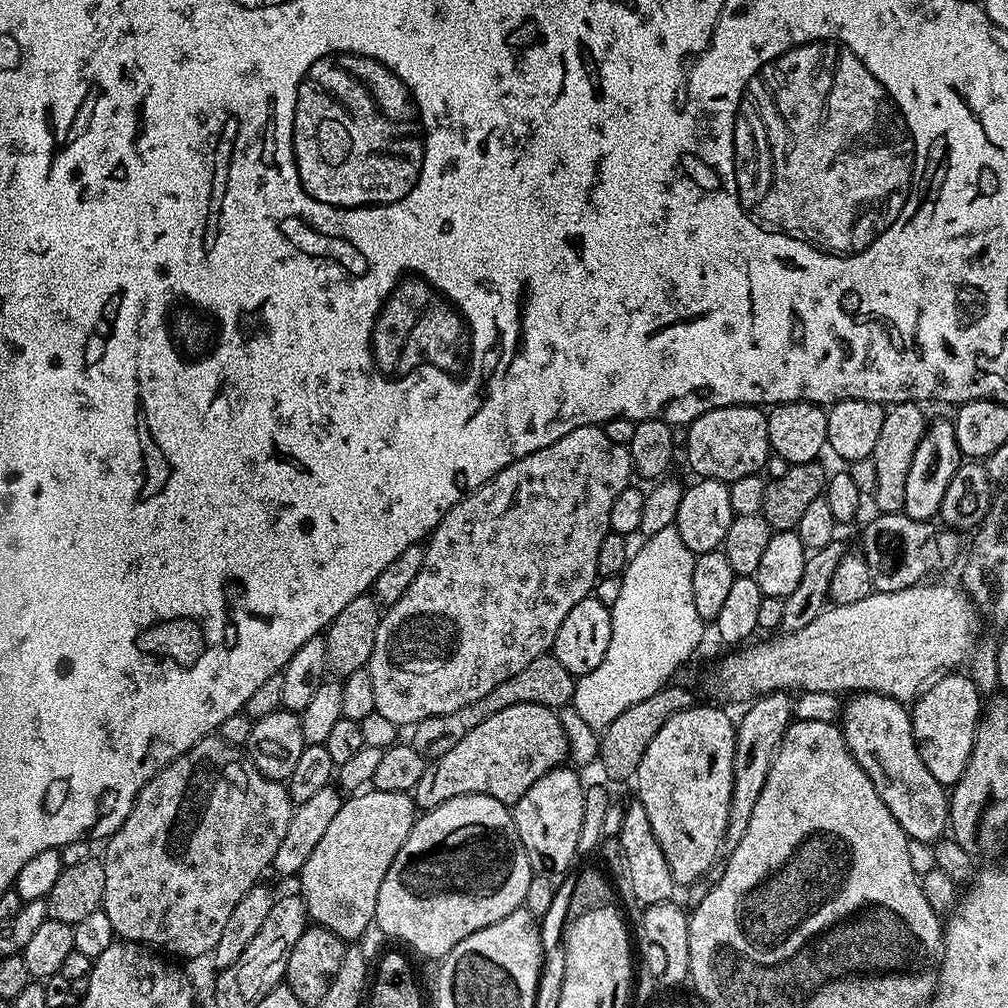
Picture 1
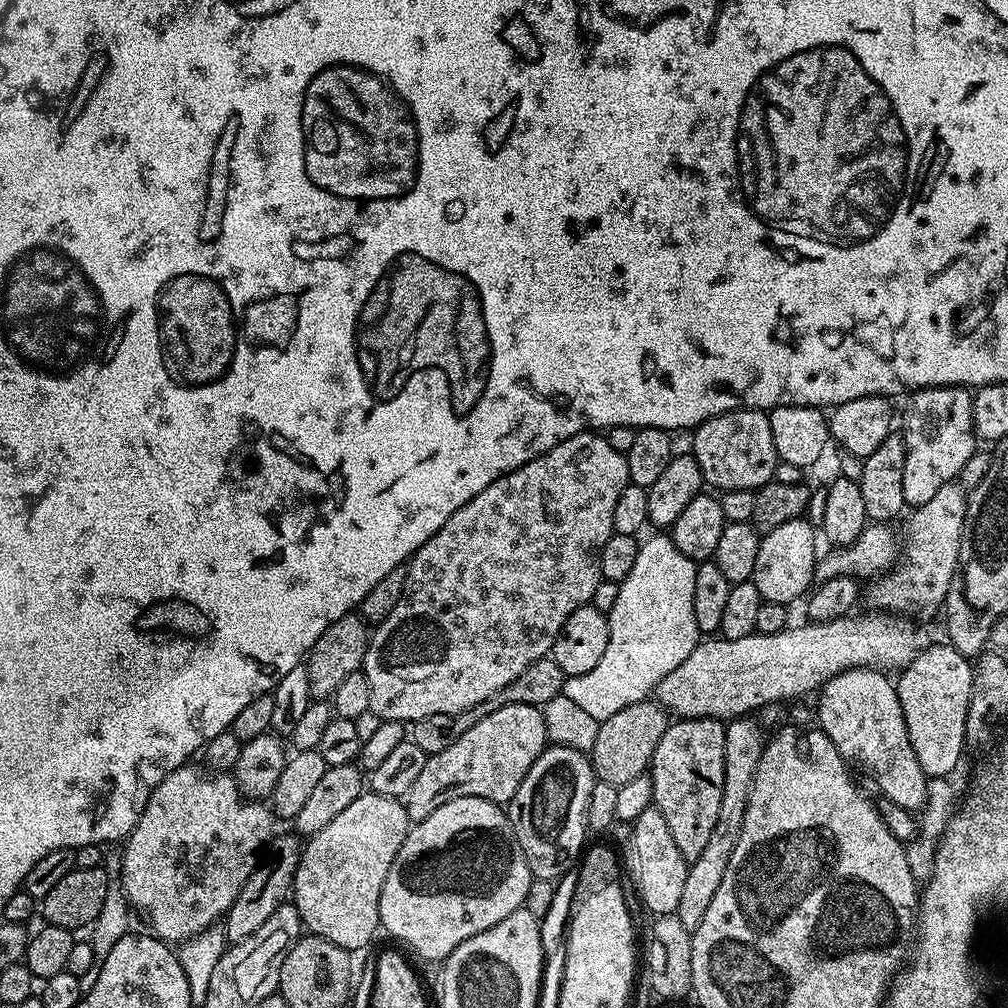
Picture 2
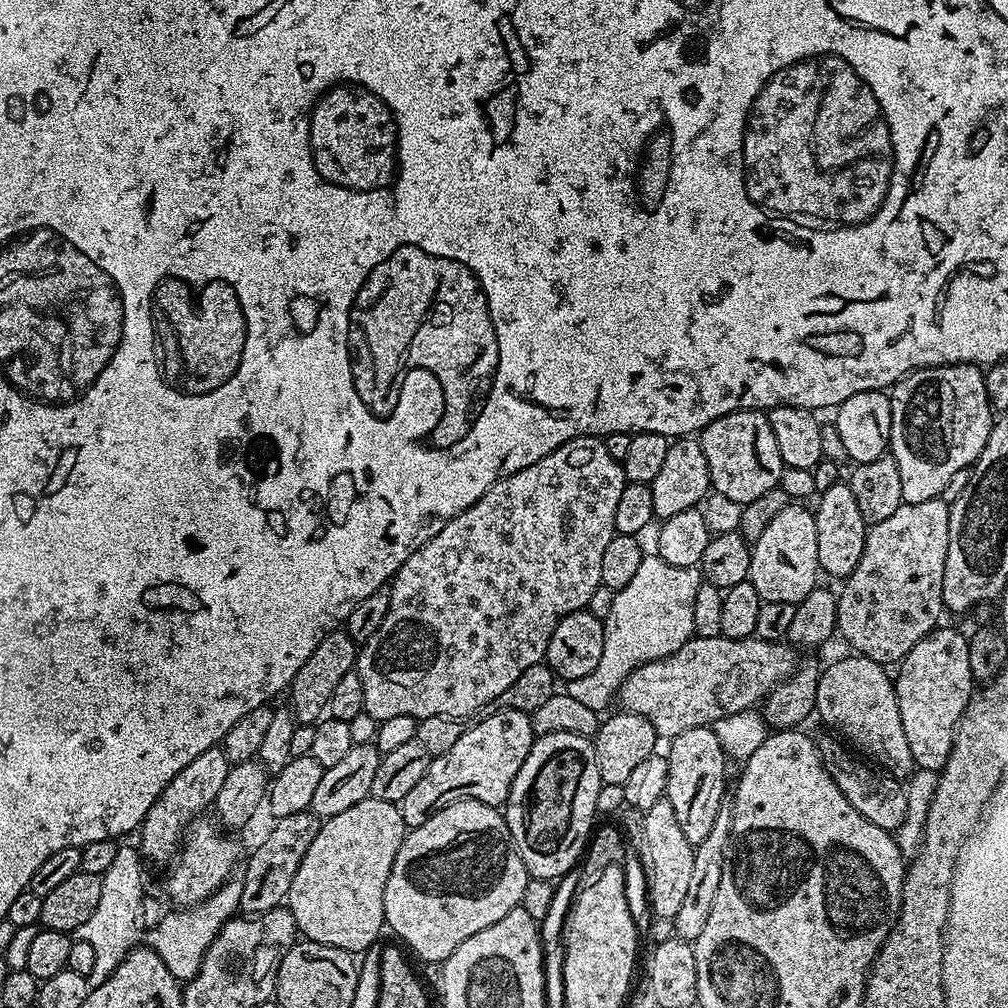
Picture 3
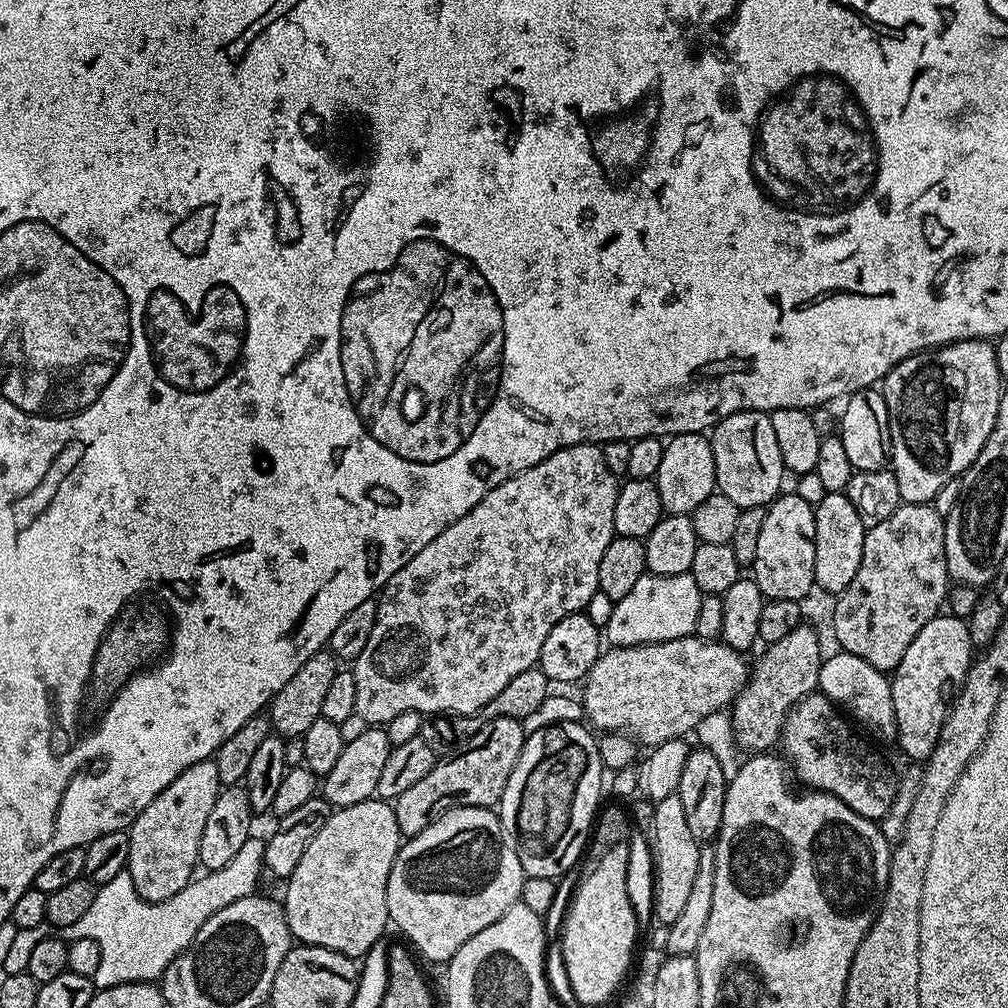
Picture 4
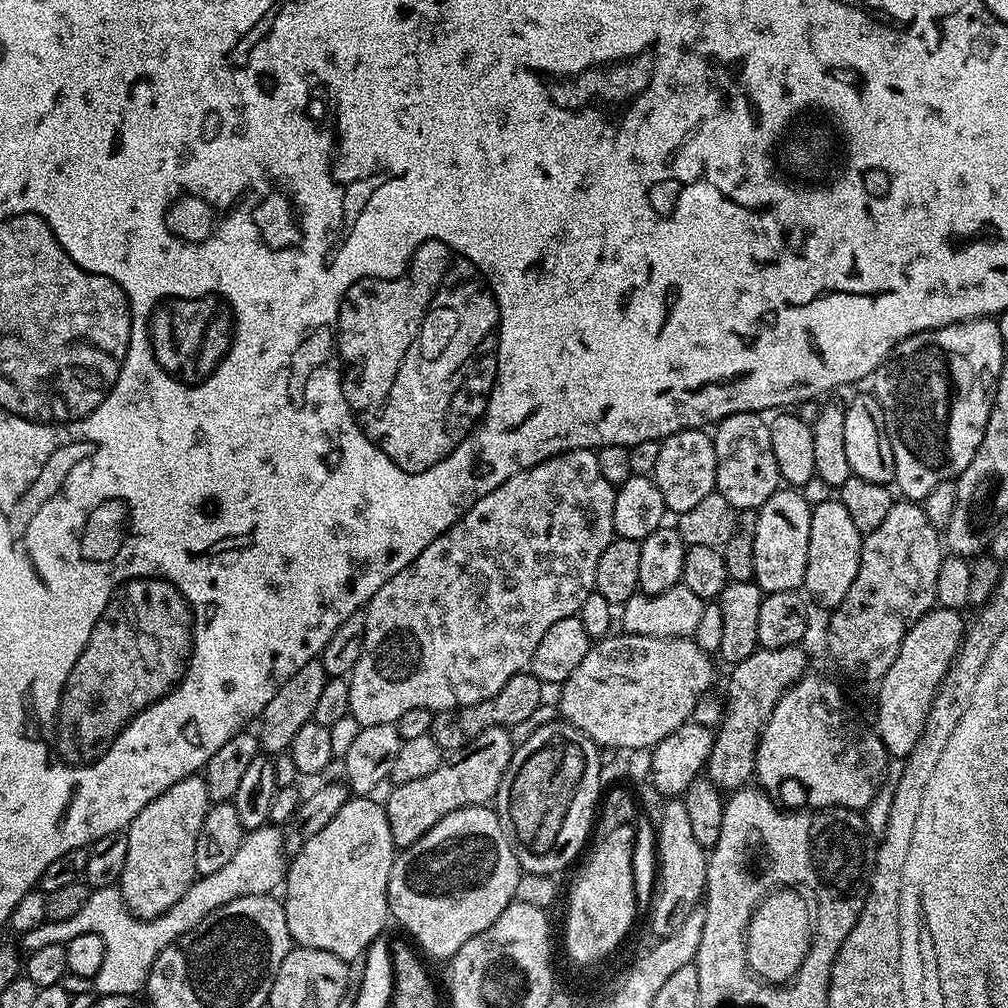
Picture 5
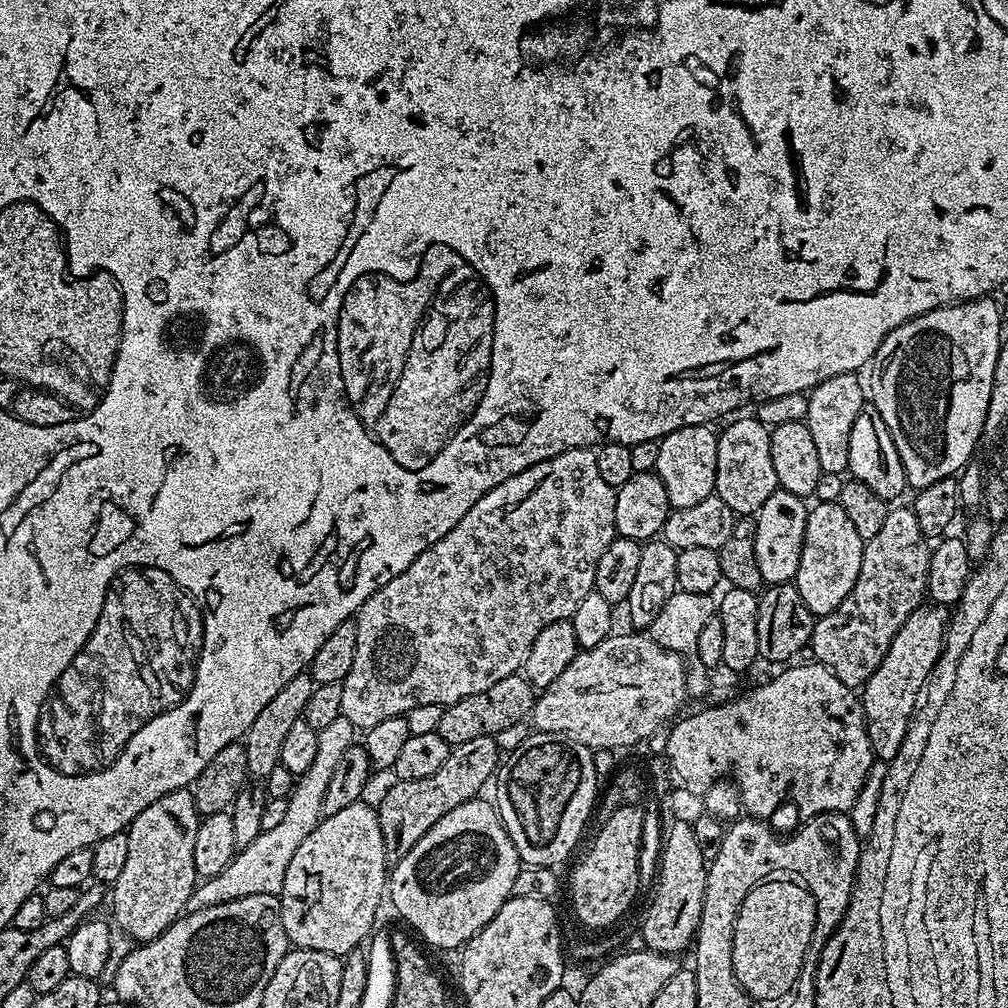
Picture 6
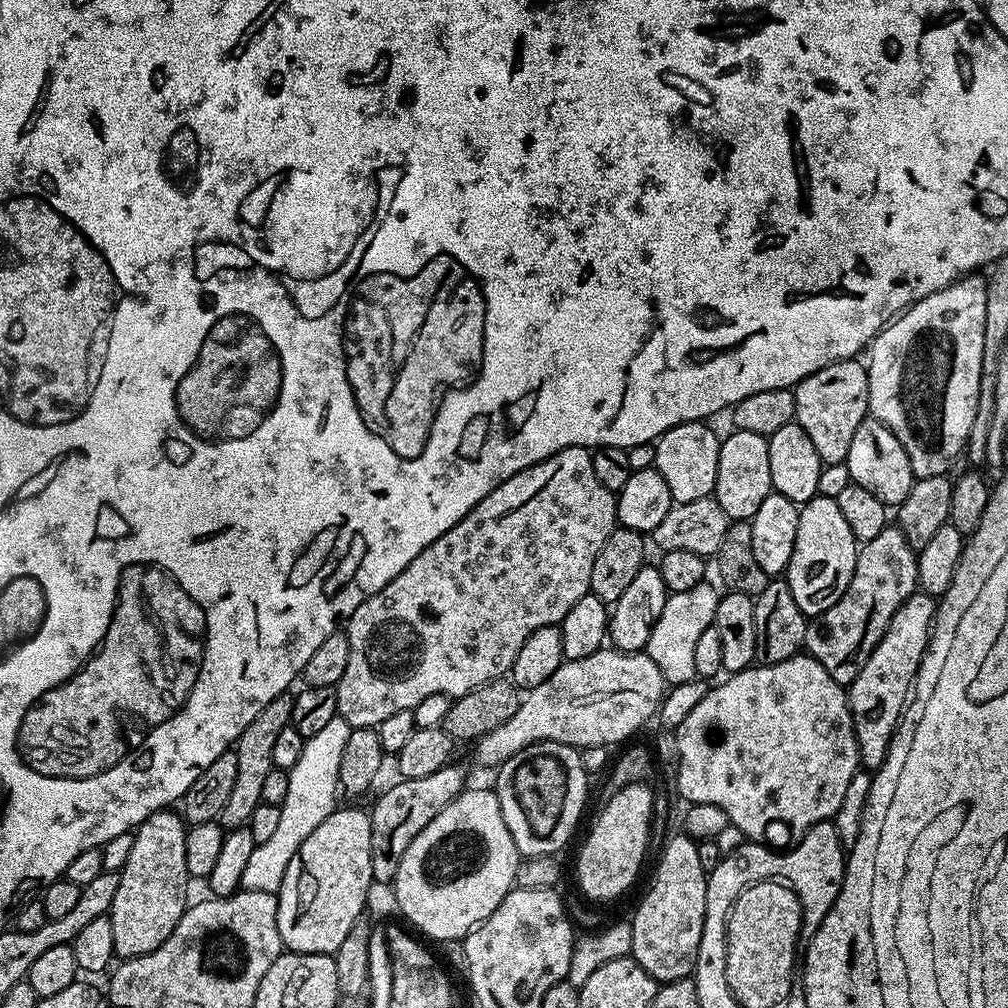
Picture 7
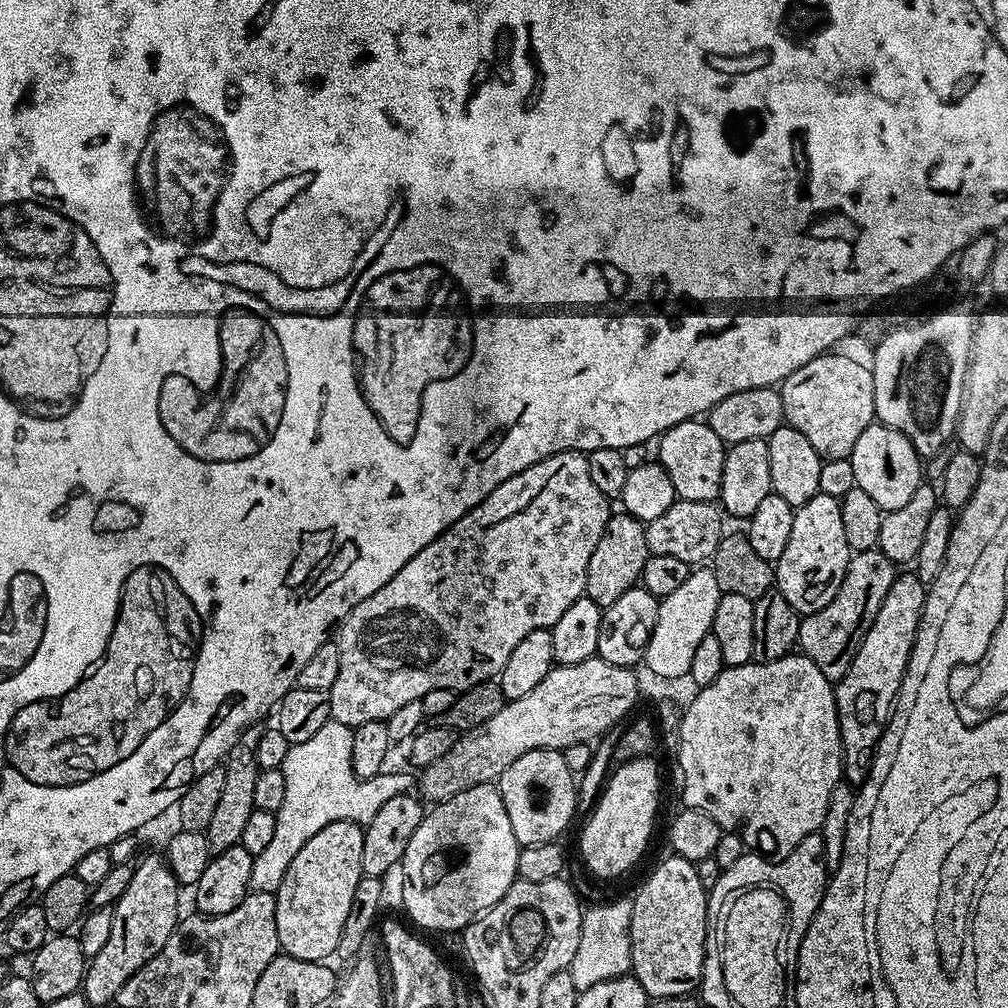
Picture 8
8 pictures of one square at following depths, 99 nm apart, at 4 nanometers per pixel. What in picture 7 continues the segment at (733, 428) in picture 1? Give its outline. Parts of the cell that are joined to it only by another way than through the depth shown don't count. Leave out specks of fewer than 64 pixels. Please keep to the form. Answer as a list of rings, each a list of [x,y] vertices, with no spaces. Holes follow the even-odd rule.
[[[732,430],[720,442],[720,453],[718,454],[718,478],[716,479],[716,490],[714,498],[718,506],[728,515],[729,521],[746,520],[751,521],[754,514],[758,514],[758,506],[766,502],[766,498],[772,491],[772,479],[770,478],[770,450],[768,449],[768,437],[762,434],[750,434],[750,430]]]

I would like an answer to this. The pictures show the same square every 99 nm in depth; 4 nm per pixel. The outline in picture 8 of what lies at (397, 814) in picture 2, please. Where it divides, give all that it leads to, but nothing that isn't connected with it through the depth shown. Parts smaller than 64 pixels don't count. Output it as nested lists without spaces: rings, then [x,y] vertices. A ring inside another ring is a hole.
[[[343,820],[330,822],[294,857],[294,862],[282,878],[282,886],[276,897],[276,925],[280,947],[285,953],[303,960],[327,961],[338,946],[338,934],[350,914],[350,902],[354,902],[354,890],[361,878],[362,842],[361,825]]]

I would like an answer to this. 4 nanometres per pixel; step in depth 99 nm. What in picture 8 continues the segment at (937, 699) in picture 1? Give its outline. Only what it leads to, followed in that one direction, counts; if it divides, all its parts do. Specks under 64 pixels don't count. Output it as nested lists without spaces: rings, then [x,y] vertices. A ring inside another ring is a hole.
[[[901,571],[878,610],[878,618],[874,618],[870,630],[866,630],[866,638],[862,638],[862,646],[858,646],[854,662],[850,662],[850,670],[846,670],[841,680],[835,681],[838,726],[844,751],[842,776],[853,786],[866,782],[880,736],[892,716],[896,695],[900,693],[900,683],[920,625],[925,595],[926,585],[916,577],[915,571]]]

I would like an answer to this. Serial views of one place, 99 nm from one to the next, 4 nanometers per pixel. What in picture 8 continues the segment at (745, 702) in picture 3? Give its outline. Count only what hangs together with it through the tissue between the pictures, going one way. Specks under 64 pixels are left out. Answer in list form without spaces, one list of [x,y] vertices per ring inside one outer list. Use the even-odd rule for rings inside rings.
[[[599,658],[577,664],[554,666],[550,670],[550,674],[546,674],[546,678],[542,678],[542,682],[538,682],[538,686],[534,686],[534,690],[530,690],[530,694],[505,702],[502,710],[498,710],[498,714],[494,714],[494,718],[482,722],[482,726],[474,726],[467,732],[457,735],[454,746],[450,746],[450,750],[446,750],[446,754],[442,754],[442,758],[438,758],[438,762],[430,762],[430,766],[426,766],[419,773],[419,795],[425,801],[448,800],[454,794],[467,788],[499,781],[506,766],[512,765],[517,758],[522,758],[522,754],[530,754],[530,750],[542,750],[543,748],[563,750],[575,744],[599,741],[605,733],[620,724],[619,720],[635,706],[636,700],[640,699],[641,694],[638,690],[636,673],[631,668],[614,666]]]

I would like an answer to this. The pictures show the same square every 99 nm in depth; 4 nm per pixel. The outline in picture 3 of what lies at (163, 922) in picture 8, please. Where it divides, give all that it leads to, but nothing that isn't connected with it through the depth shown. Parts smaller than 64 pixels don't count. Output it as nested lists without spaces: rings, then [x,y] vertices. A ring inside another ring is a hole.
[[[223,747],[211,748],[206,754],[198,754],[198,758],[194,758],[194,762],[190,762],[190,766],[186,766],[186,770],[178,773],[166,790],[162,790],[138,829],[140,852],[150,863],[167,865],[175,861],[190,825],[199,821],[207,808],[209,811],[215,805],[229,767]]]

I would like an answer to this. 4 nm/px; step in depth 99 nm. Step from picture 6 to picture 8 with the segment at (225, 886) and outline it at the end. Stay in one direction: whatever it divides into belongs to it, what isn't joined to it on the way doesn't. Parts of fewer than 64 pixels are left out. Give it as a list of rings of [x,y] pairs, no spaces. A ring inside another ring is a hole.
[[[330,719],[318,734],[313,734],[311,738],[306,738],[306,742],[298,742],[289,747],[286,758],[284,759],[284,777],[286,778],[286,799],[283,800],[282,806],[276,811],[276,825],[274,826],[274,839],[266,845],[266,850],[258,854],[252,861],[252,888],[257,892],[276,893],[282,886],[282,878],[286,878],[286,870],[290,862],[294,862],[294,857],[298,855],[298,850],[318,834],[330,822],[342,822],[349,820],[358,825],[365,825],[378,814],[378,809],[390,798],[405,795],[408,788],[413,787],[414,780],[404,772],[391,772],[385,770],[379,772],[374,778],[359,780],[354,774],[352,763],[350,762],[350,742],[352,741],[352,729],[348,725]]]

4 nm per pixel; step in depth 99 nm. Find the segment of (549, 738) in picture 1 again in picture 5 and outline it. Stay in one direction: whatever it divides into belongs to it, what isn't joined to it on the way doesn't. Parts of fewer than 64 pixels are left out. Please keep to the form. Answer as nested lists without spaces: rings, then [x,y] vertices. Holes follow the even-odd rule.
[[[491,728],[468,744],[463,755],[456,758],[461,760],[440,764],[438,770],[434,770],[434,774],[426,774],[426,778],[414,778],[414,782],[395,785],[384,804],[384,813],[390,822],[390,834],[397,849],[403,850],[418,842],[422,834],[456,808],[475,809],[495,801],[502,774],[506,774],[506,766],[510,766],[513,751],[509,729]]]

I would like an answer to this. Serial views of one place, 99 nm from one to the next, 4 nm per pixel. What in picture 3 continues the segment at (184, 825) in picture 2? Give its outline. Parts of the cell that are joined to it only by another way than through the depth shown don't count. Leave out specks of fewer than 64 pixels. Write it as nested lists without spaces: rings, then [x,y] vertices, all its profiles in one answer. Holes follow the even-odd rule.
[[[196,822],[189,827],[174,863],[167,869],[167,871],[169,870],[168,896],[176,903],[173,905],[201,904],[206,898],[215,894],[235,873],[232,871],[235,870],[236,859],[240,856],[239,842],[223,836],[223,834],[228,834],[221,831],[215,823],[212,823],[213,825],[204,823]]]

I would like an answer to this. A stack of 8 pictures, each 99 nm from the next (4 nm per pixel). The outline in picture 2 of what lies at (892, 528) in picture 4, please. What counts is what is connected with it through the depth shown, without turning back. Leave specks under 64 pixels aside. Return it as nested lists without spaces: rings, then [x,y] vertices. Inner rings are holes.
[[[953,482],[942,486],[930,502],[922,506],[911,509],[907,513],[908,521],[904,524],[904,536],[908,541],[903,541],[902,555],[897,563],[893,564],[891,572],[885,572],[883,576],[877,576],[865,587],[862,592],[863,599],[868,599],[869,609],[875,610],[880,614],[903,614],[908,618],[924,616],[927,612],[932,612],[941,607],[944,599],[948,597],[953,583],[958,575],[960,567],[960,539],[964,529],[964,519],[968,509],[968,492],[959,484]]]

